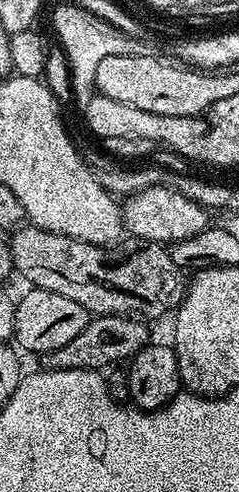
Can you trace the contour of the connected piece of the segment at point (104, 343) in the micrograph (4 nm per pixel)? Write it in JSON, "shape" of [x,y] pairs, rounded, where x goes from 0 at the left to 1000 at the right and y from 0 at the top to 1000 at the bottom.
{"shape":[[[418,638],[385,644],[364,665],[272,707],[238,707],[222,715],[176,722],[172,744],[188,752],[410,752],[444,754],[485,740],[527,738],[565,726],[565,720],[598,703],[636,693],[640,681],[611,652],[565,642],[510,638]]]}

